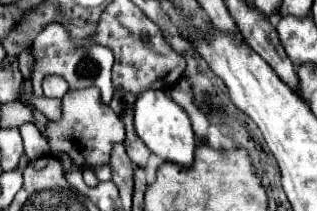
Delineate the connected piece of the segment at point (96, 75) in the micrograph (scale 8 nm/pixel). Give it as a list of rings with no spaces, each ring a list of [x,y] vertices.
[[[53,22],[49,24],[35,40],[31,46],[31,56],[35,60],[35,66],[31,68],[31,84],[33,90],[41,86],[41,80],[49,74],[57,74],[57,70],[81,70],[81,86],[97,86],[101,90],[101,102],[109,106],[113,98],[113,88],[111,88],[111,66],[113,66],[113,50],[105,46],[85,46],[77,48],[65,26]]]

